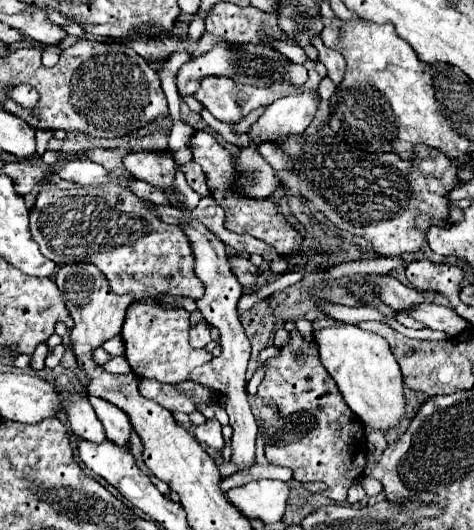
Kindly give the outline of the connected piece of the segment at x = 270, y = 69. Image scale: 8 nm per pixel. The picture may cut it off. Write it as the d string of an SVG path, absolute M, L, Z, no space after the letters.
M218 43L212 51L200 55L196 59L190 59L188 63L184 63L180 67L178 93L182 97L194 95L196 89L200 87L200 79L208 77L208 75L226 75L226 77L232 77L236 83L254 85L254 87L266 87L266 85L272 85L276 81L282 81L284 77L290 79L290 83L294 83L294 85L304 85L308 79L308 71L304 65L290 63L284 55L280 55L274 49L268 49L266 45L250 45L248 43L248 45L230 47L226 43Z

